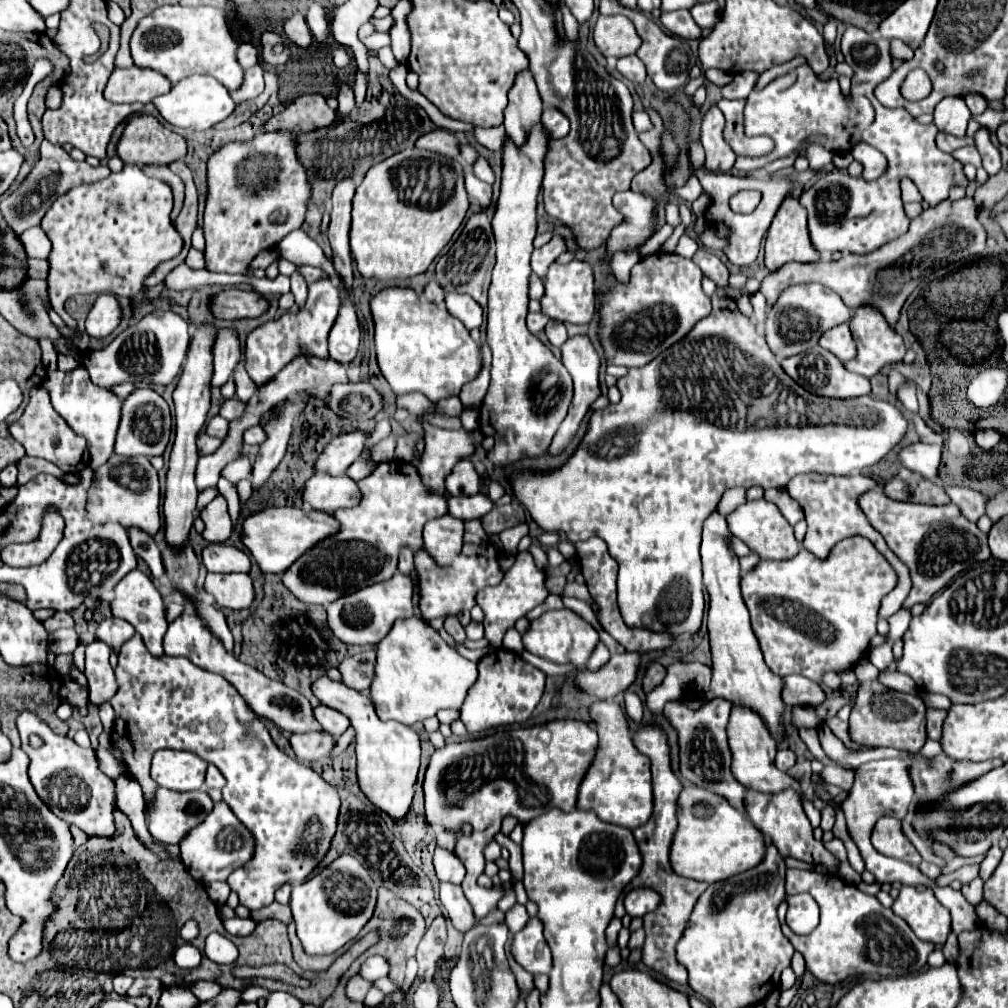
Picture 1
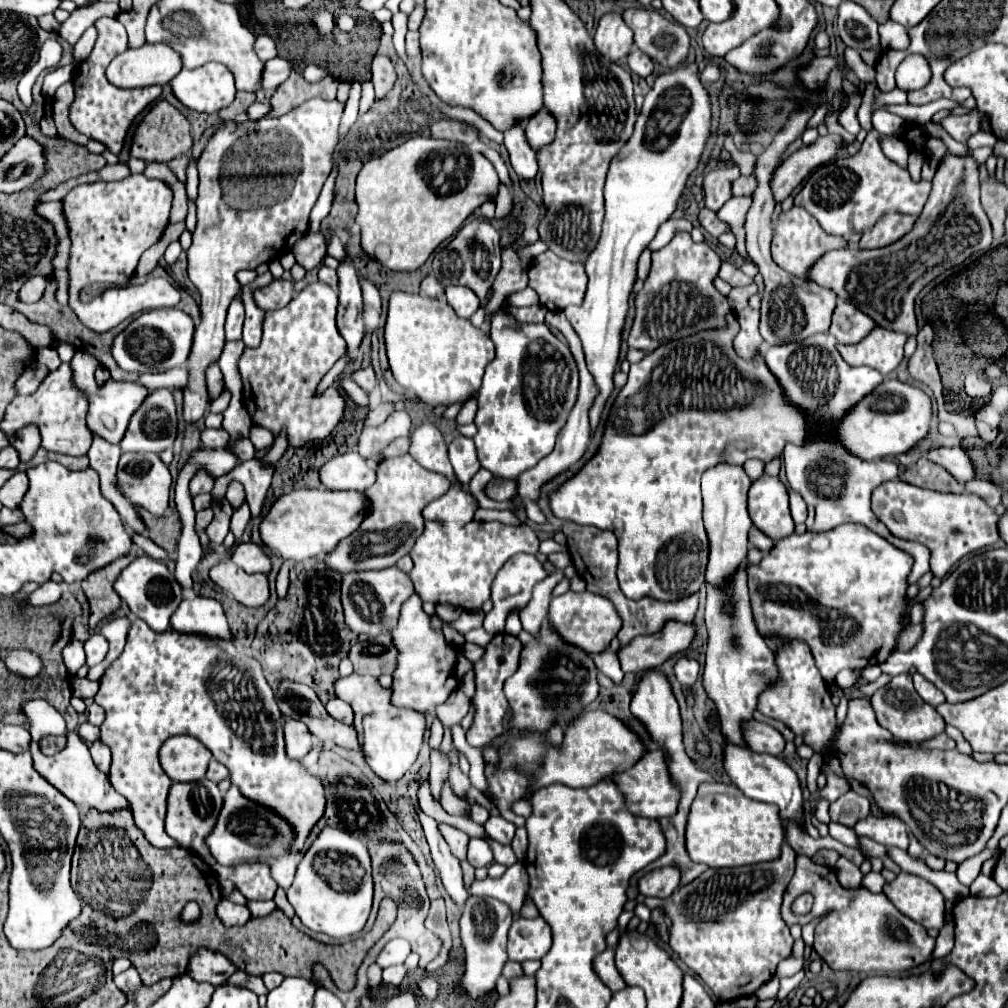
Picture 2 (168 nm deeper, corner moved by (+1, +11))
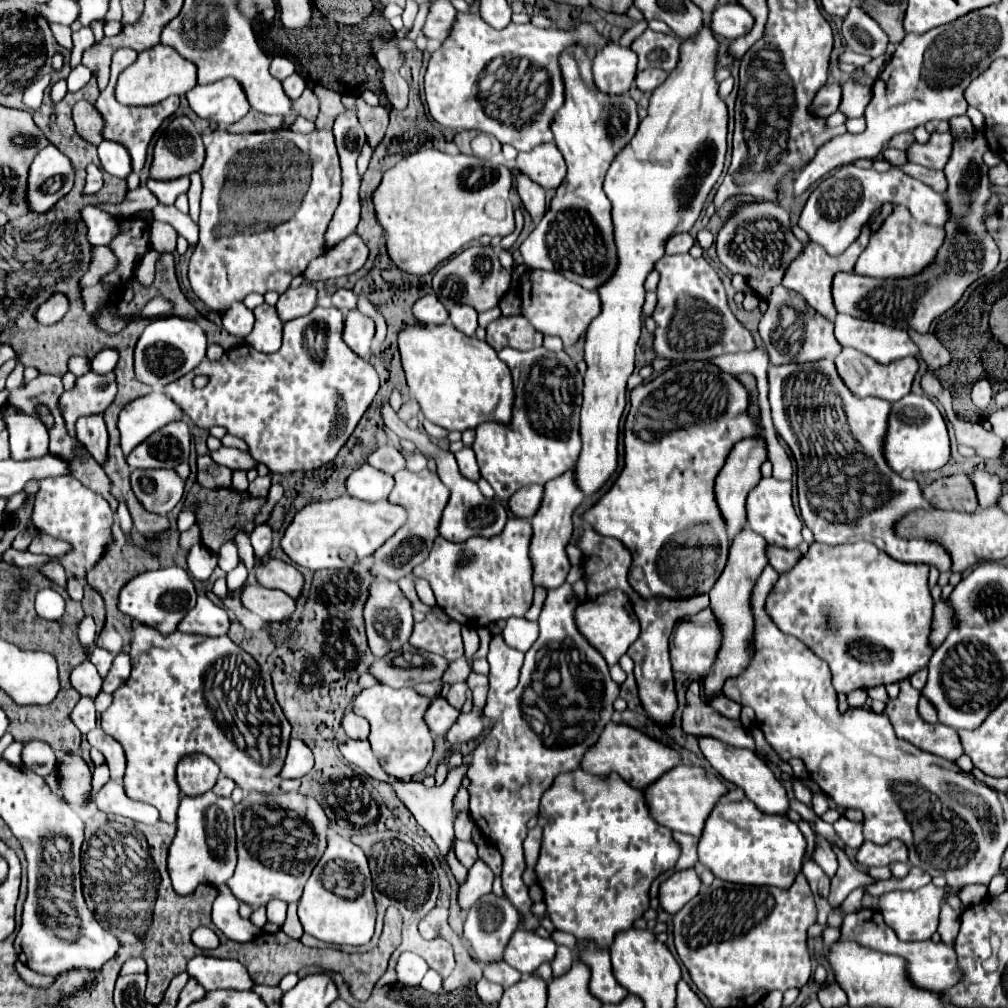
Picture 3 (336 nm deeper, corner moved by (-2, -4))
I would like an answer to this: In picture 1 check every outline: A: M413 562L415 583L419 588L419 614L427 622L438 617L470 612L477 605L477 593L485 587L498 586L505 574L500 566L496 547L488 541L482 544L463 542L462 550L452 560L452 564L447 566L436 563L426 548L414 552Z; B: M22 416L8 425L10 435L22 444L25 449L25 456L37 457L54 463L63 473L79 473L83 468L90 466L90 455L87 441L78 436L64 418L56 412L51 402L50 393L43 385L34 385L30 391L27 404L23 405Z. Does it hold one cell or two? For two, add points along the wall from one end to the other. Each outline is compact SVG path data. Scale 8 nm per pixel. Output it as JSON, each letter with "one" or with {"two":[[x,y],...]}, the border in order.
{"A":"one","B":"one"}

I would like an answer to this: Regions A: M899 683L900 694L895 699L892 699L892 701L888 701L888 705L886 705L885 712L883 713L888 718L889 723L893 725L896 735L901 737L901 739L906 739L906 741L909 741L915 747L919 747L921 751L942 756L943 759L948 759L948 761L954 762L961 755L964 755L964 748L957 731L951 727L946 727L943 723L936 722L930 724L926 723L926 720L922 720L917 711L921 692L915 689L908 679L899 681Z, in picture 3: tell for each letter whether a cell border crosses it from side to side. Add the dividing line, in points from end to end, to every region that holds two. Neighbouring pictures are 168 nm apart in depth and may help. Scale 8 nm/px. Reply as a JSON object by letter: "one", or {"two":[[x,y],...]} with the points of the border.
{"A":"one"}

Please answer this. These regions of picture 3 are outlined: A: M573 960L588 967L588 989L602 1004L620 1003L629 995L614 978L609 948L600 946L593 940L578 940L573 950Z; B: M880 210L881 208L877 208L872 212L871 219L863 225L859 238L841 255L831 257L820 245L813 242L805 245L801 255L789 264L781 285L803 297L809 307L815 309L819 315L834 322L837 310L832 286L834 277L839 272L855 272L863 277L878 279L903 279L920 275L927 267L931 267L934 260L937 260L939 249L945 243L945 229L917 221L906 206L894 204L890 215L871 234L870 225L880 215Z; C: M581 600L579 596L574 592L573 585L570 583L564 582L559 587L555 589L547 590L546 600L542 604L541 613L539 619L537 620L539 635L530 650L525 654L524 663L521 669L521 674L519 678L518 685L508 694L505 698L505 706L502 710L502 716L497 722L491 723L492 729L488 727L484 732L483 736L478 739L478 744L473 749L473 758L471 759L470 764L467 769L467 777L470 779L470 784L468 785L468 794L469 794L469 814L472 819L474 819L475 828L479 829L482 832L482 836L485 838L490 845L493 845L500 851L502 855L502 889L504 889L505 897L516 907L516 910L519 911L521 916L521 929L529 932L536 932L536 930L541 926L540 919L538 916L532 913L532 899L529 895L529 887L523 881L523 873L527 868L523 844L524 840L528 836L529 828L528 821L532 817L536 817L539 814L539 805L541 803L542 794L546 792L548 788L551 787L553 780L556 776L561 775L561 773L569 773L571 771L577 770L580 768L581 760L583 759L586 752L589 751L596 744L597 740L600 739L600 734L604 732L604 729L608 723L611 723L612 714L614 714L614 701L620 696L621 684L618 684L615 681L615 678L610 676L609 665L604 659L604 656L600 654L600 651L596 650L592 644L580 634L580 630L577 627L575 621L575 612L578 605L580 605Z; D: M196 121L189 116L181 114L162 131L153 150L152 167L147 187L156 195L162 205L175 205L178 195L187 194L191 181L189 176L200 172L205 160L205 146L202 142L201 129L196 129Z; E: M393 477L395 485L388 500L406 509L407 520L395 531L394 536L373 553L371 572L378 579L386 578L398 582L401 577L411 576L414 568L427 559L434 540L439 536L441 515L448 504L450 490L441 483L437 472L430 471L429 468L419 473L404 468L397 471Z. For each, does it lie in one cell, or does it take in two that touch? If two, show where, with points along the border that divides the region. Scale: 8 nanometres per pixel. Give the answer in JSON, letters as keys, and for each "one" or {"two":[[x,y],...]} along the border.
{"A":"one","B":{"two":[[871,234],[866,246],[857,257],[853,271]]},"C":"one","D":{"two":[[188,176],[184,175],[169,180],[150,178]]},"E":"one"}

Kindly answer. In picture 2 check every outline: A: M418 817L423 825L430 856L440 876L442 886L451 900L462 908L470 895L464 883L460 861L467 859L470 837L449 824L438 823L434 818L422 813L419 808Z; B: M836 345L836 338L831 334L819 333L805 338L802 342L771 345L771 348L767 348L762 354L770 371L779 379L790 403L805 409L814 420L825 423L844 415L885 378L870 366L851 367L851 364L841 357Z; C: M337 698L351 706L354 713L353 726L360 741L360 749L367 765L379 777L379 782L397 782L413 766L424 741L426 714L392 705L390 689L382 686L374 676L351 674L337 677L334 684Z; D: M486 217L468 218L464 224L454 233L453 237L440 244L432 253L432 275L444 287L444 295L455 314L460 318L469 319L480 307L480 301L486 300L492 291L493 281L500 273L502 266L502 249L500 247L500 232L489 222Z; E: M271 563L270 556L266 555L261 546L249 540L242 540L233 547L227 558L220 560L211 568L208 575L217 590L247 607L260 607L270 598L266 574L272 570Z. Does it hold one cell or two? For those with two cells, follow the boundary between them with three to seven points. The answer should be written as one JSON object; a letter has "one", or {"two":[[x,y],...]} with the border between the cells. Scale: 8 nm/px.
{"A":{"two":[[438,823],[436,827],[440,835],[449,850],[459,861]]},"B":"one","C":"one","D":{"two":[[444,287],[452,284],[465,286],[479,301]]},"E":{"two":[[227,558],[247,572],[266,573]]}}

